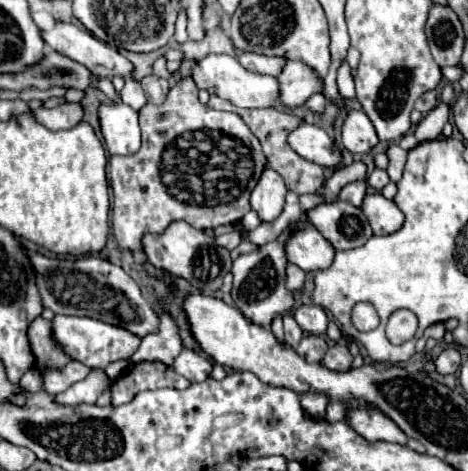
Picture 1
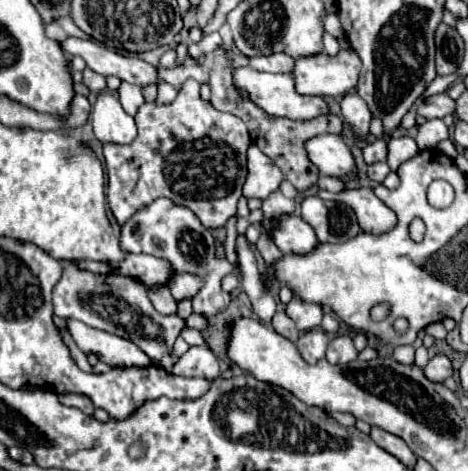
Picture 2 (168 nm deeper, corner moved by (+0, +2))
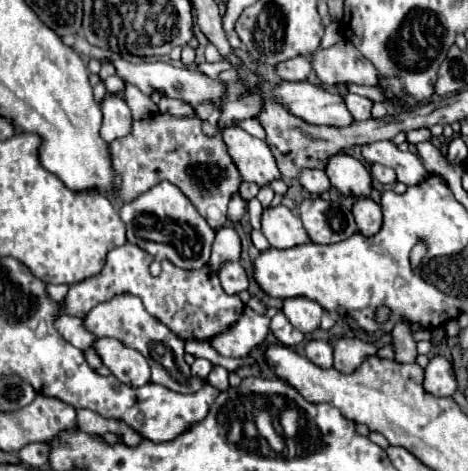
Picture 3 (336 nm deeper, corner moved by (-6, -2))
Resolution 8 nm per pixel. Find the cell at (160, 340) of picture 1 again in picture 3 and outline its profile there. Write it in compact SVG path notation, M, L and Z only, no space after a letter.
M49 285L47 287L47 295L51 295L51 299L55 299L55 303L59 303L59 307L63 305L63 299L67 295L69 285Z

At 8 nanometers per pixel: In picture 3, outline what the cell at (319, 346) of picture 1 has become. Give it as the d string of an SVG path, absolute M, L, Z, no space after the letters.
M309 341L305 355L319 367L333 367L333 347L327 341Z

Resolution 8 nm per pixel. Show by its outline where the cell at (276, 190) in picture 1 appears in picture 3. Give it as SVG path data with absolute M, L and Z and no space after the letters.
M233 125L223 129L223 143L245 181L263 187L273 179L281 179L277 163L265 141Z

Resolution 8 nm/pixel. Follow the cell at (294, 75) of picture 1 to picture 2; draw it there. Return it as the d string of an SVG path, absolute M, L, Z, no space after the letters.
M351 49L341 51L337 57L329 57L327 53L311 55L311 57L299 57L295 61L295 69L293 69L295 91L301 95L321 95L321 97L345 95L347 91L351 91L357 85L359 69L361 69L361 59Z

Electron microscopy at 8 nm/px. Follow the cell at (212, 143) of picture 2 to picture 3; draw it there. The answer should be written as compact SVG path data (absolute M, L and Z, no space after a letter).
M233 99L221 107L217 137L207 137L201 131L201 119L159 113L153 115L153 119L147 117L141 121L133 121L129 135L109 143L113 169L117 175L119 199L123 203L129 203L137 195L149 191L155 183L167 179L189 197L189 201L197 207L197 211L209 223L209 227L223 227L227 221L227 203L231 195L239 191L241 175L225 149L221 129L233 125L233 119L247 119L245 103L245 99Z

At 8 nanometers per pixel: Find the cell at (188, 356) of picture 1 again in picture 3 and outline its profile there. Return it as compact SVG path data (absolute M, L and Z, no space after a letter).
M195 359L195 363L191 365L191 373L195 377L207 377L211 369L213 369L213 365L207 359Z

